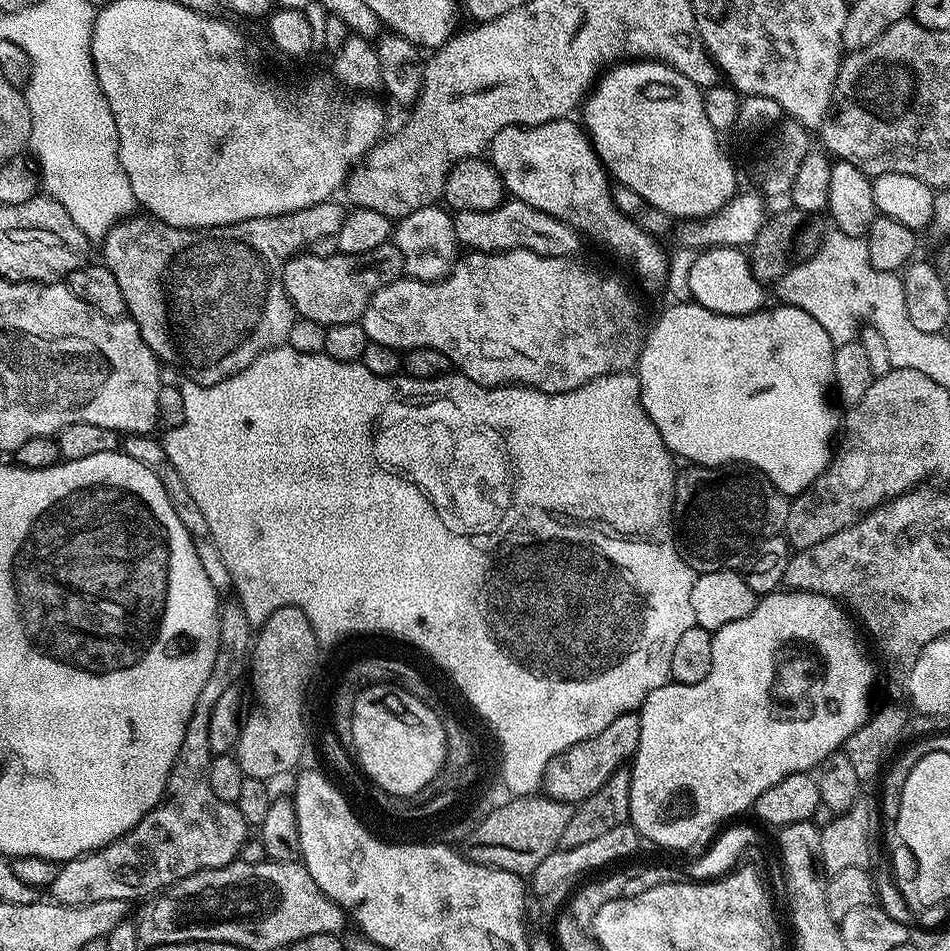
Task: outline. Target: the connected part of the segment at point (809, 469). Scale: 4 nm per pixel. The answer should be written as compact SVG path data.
M676 302L660 316L656 325L651 325L645 335L640 349L638 361L638 375L640 377L640 400L644 403L646 414L654 422L662 442L668 451L680 456L684 462L691 462L696 466L714 468L717 466L732 466L739 462L749 468L756 468L779 492L791 498L806 490L822 474L834 451L834 437L838 432L838 416L832 413L832 404L828 401L830 385L832 384L832 354L834 345L826 330L797 308L787 306L765 307L761 311L746 314L745 316L723 316L711 312L695 302Z

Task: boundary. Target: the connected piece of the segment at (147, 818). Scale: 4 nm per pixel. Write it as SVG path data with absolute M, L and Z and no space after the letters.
M231 602L218 612L218 643L216 661L208 670L206 682L201 684L198 698L192 705L192 717L185 727L182 746L176 753L176 761L168 771L168 781L164 787L163 800L144 813L144 817L124 836L112 840L96 852L88 852L73 860L65 860L60 864L58 878L54 878L50 889L51 899L57 904L67 907L86 906L88 903L122 899L127 902L140 900L143 896L155 897L165 889L176 884L198 871L225 867L240 855L240 848L250 836L250 825L235 804L227 804L214 798L214 790L210 790L210 762L214 755L210 746L210 714L212 707L222 698L228 688L237 683L240 675L245 675L246 665L250 660L250 645L254 640L254 626L240 609L239 603Z

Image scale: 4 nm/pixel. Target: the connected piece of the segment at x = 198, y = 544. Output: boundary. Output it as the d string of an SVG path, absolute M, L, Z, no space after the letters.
M148 434L127 435L123 439L122 450L129 459L142 462L145 468L151 470L153 476L158 478L161 491L164 491L167 496L169 507L174 510L175 516L181 519L184 532L190 534L193 555L198 558L200 570L206 574L209 587L215 589L218 594L224 594L224 591L231 589L232 575L225 562L222 561L221 552L213 542L206 518L203 517L202 510L198 509L198 504L194 498L190 496L178 470L174 469L174 464L166 458L163 443L152 438L154 437Z

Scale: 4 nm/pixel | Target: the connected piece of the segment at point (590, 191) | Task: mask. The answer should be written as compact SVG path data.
M568 122L551 124L534 124L498 130L490 145L490 163L496 167L496 173L502 178L505 189L515 199L526 202L562 222L575 228L581 234L593 236L600 244L605 244L614 253L628 260L636 270L639 278L648 286L660 287L668 275L668 254L664 252L655 237L642 231L633 217L622 214L612 201L610 177L604 164L596 157L592 141L588 139L579 123L568 125Z

